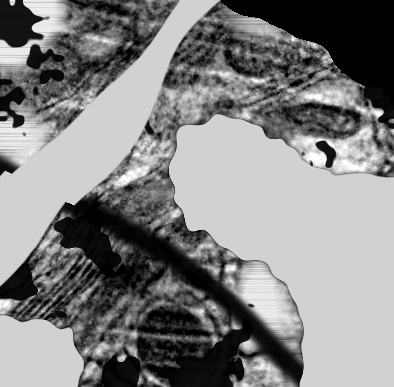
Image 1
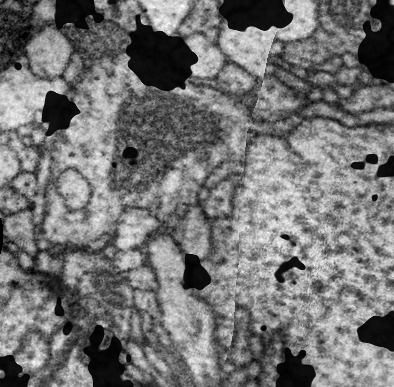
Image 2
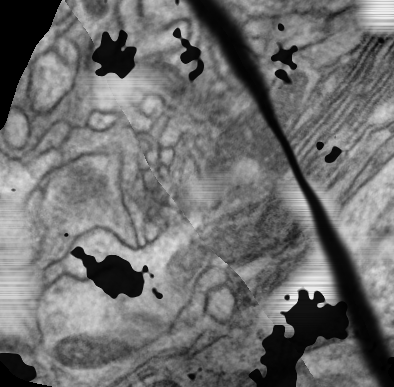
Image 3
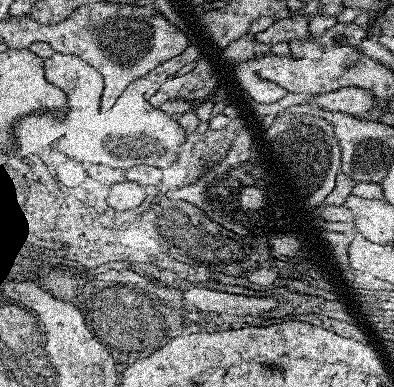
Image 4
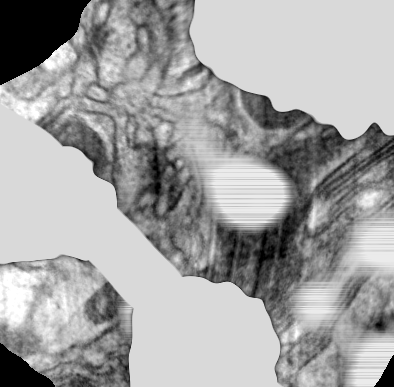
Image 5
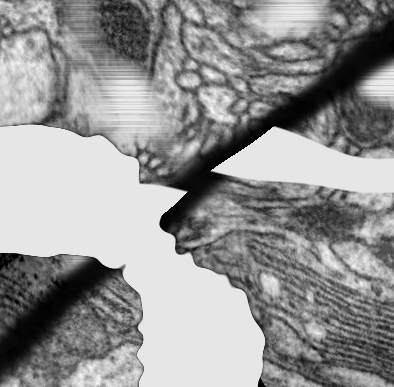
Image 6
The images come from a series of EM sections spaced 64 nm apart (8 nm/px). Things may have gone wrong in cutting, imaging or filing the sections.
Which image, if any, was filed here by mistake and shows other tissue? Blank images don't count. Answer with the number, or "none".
2

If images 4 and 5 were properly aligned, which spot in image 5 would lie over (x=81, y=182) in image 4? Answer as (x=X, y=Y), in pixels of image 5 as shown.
(x=109, y=355)

